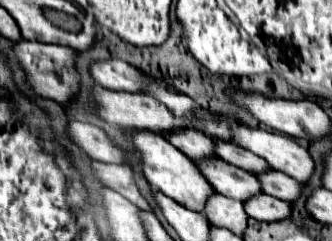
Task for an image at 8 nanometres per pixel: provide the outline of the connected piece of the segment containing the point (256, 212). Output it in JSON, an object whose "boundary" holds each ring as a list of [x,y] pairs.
{"boundary":[[[270,195],[252,197],[252,201],[244,203],[244,211],[258,221],[282,221],[286,217],[292,217],[292,203],[280,201]]]}

